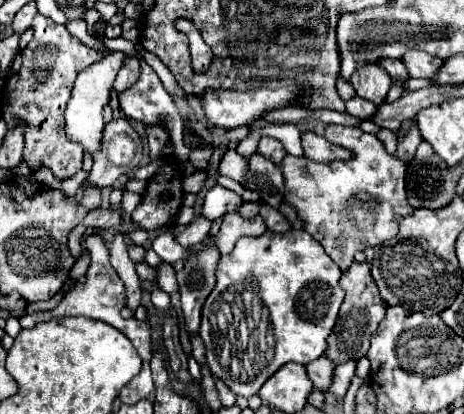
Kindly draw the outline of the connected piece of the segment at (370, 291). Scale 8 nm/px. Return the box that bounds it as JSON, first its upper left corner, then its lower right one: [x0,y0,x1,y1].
[325,262,387,364]

